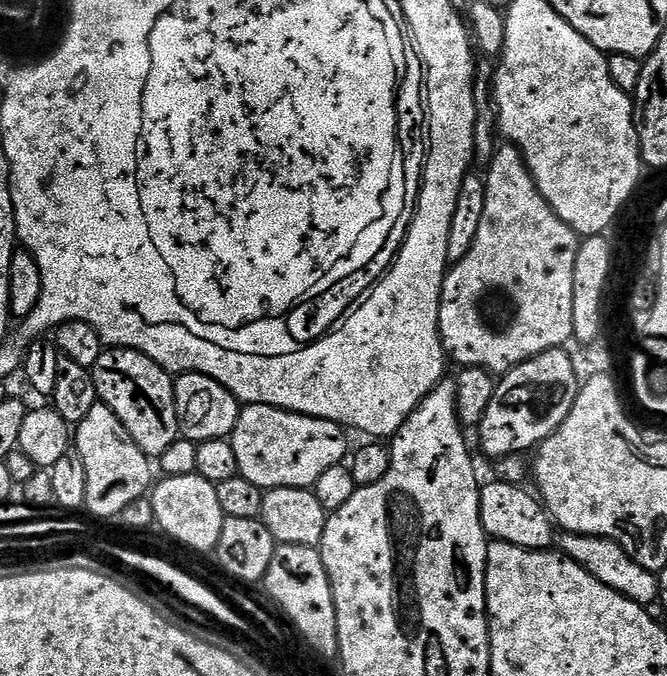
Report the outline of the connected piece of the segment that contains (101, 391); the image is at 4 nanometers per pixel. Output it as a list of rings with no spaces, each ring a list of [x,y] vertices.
[[[109,347],[105,350],[94,367],[97,394],[99,399],[124,423],[126,430],[138,442],[138,446],[149,458],[159,458],[174,446],[174,442],[181,439],[182,421],[180,410],[177,407],[176,386],[173,377],[160,364],[154,363],[146,354],[142,354],[137,348]]]

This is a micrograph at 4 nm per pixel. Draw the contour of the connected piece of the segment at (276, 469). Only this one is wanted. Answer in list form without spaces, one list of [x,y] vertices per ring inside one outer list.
[[[249,404],[240,411],[240,418],[231,434],[234,454],[238,454],[239,475],[254,486],[270,488],[315,489],[318,478],[334,466],[349,459],[348,436],[341,425],[313,416],[288,412],[265,404]]]

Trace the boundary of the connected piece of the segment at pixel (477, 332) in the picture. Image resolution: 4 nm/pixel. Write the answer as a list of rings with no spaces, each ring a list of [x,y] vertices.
[[[519,148],[509,149],[511,156],[504,160],[496,168],[496,177],[490,180],[491,196],[486,202],[486,210],[482,216],[478,238],[474,238],[474,244],[466,250],[466,255],[460,264],[453,263],[448,269],[448,275],[444,277],[444,289],[442,290],[442,302],[440,303],[440,336],[444,339],[444,346],[449,357],[463,362],[470,368],[487,368],[493,374],[503,374],[510,368],[517,368],[522,362],[542,354],[549,348],[564,348],[567,340],[573,339],[572,327],[574,326],[574,266],[576,255],[580,249],[581,241],[578,233],[574,231],[546,202],[546,198],[538,190],[534,178],[525,164]]]

